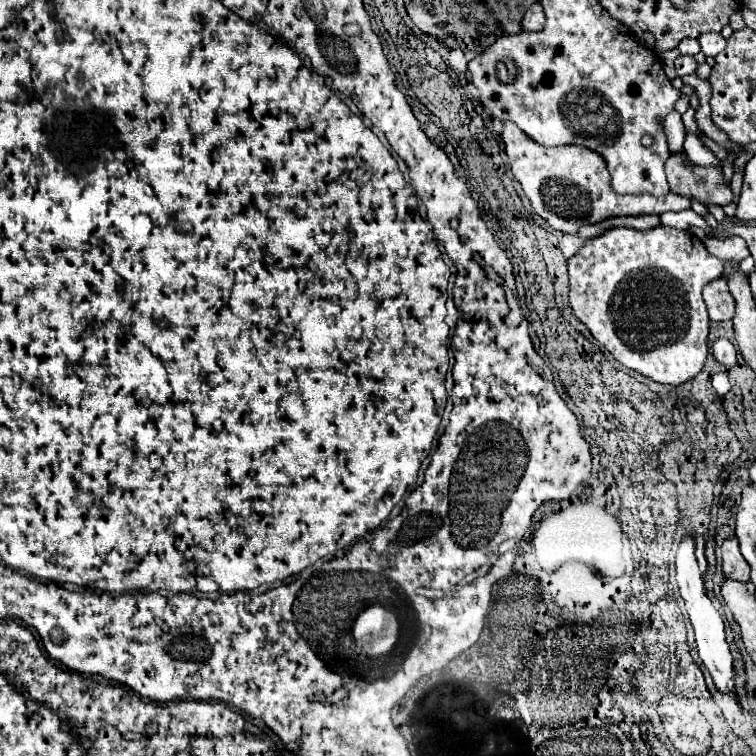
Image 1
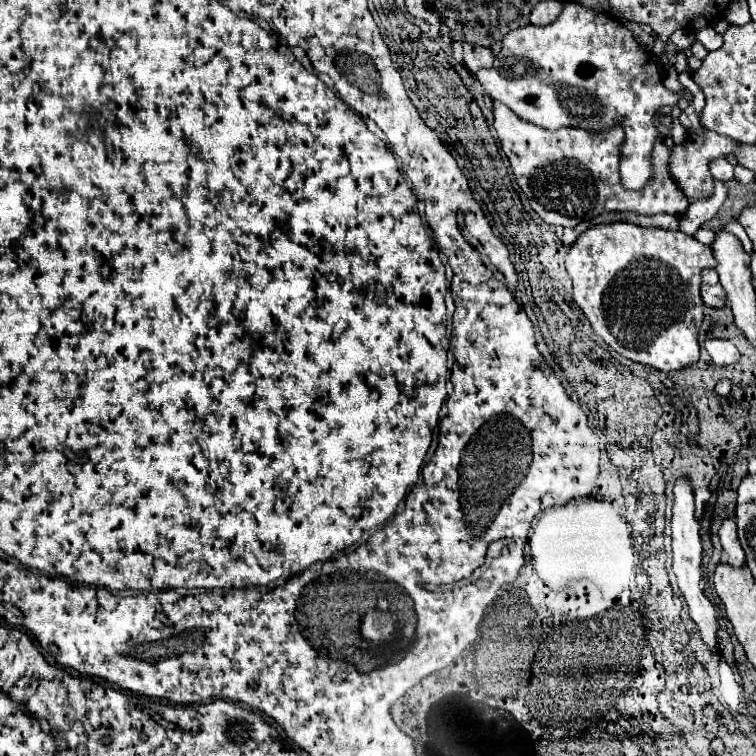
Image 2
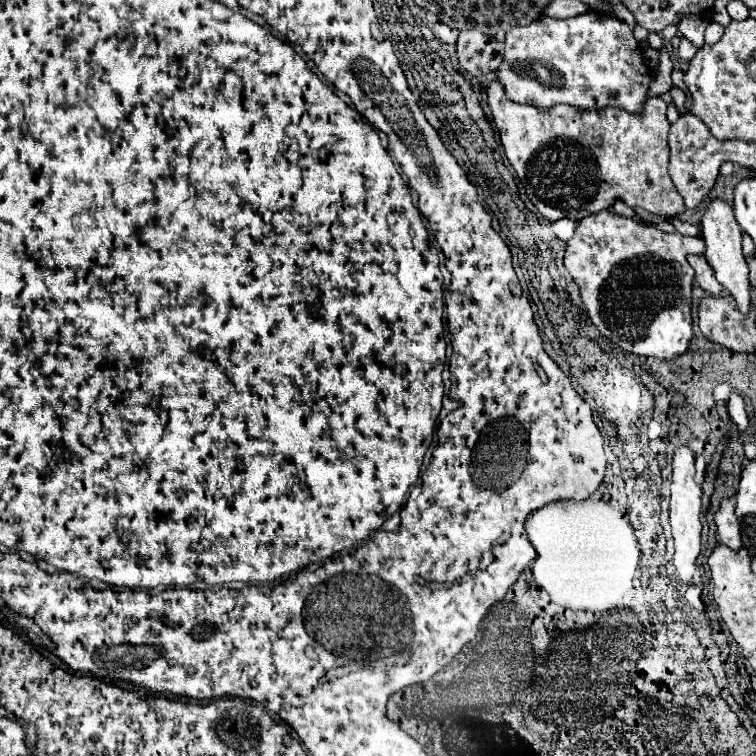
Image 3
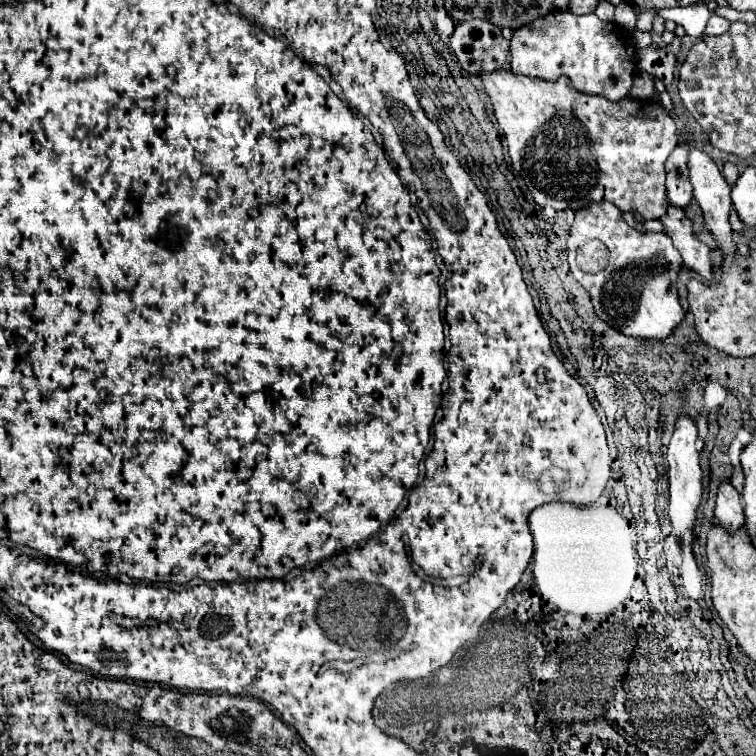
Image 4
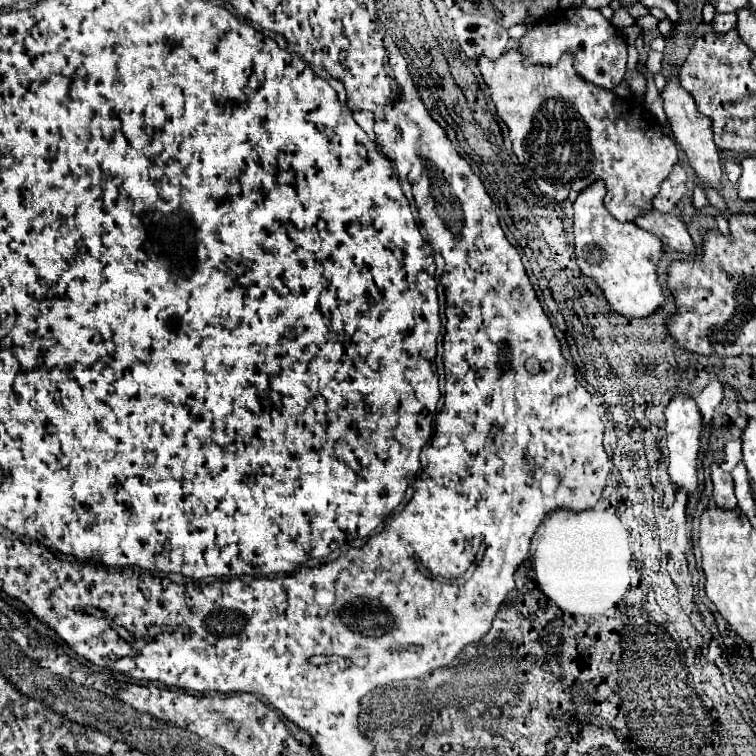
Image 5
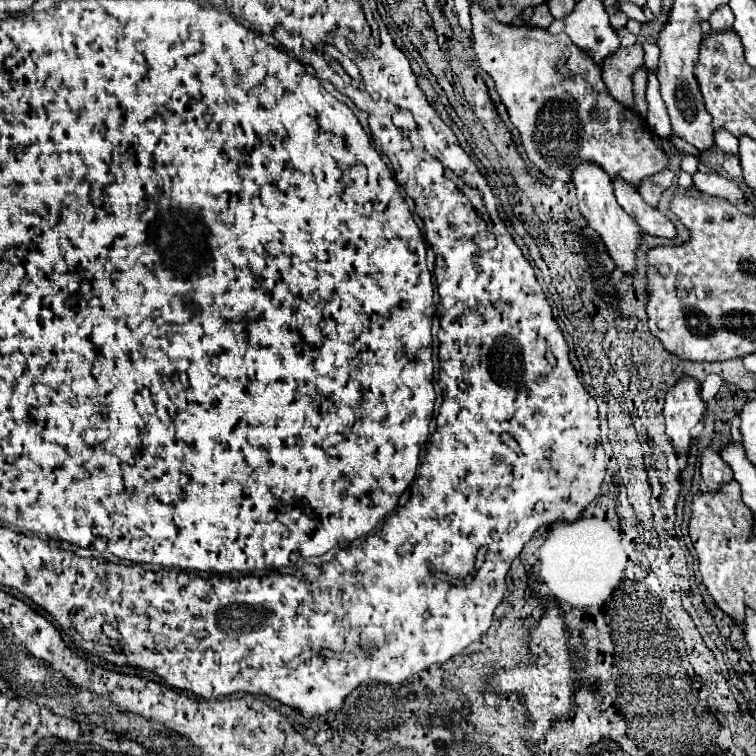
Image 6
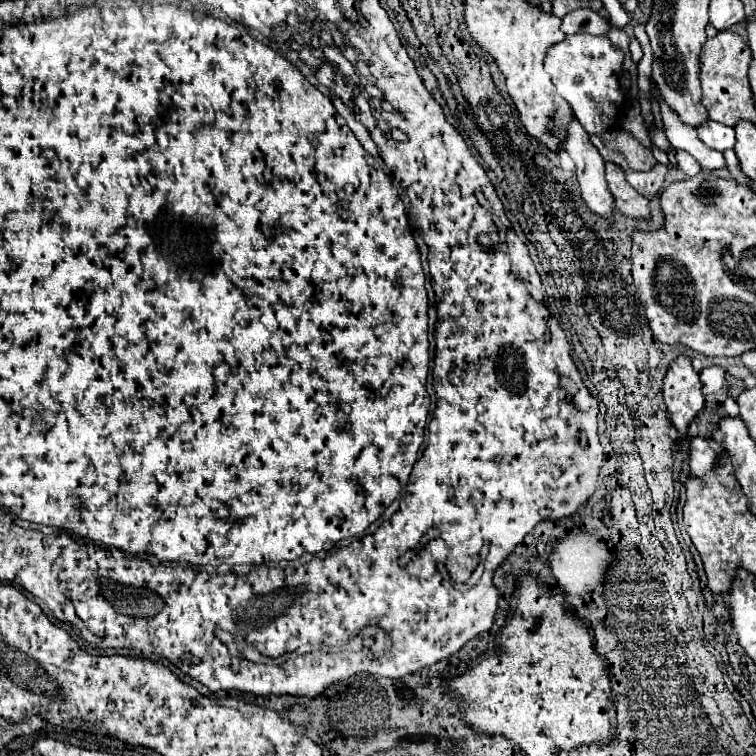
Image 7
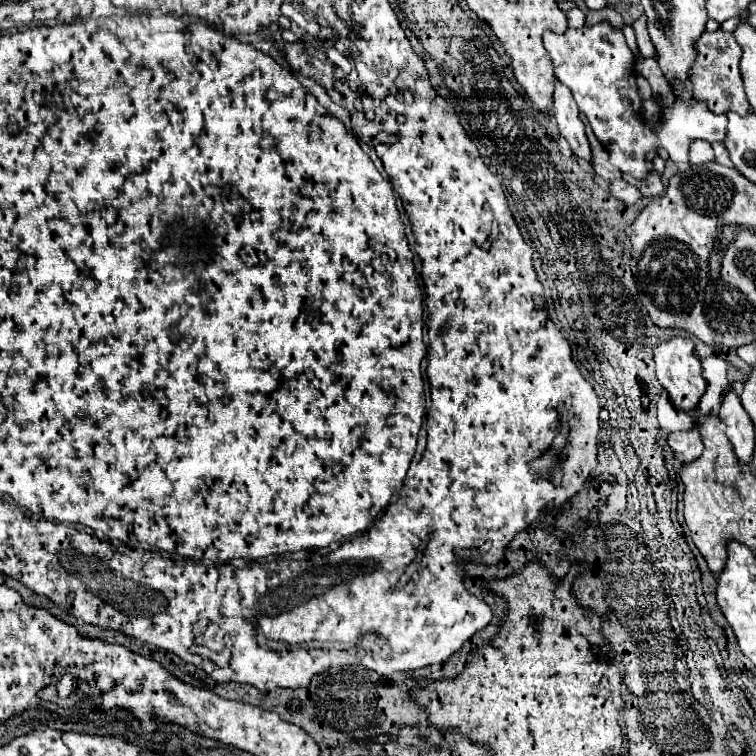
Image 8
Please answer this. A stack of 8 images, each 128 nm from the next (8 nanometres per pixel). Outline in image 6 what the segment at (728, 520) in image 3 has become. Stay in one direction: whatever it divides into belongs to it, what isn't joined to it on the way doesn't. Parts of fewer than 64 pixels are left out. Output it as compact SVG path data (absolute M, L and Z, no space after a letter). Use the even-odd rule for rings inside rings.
M706 448L700 456L700 476L708 490L718 490L724 482L732 480L732 470L716 450Z

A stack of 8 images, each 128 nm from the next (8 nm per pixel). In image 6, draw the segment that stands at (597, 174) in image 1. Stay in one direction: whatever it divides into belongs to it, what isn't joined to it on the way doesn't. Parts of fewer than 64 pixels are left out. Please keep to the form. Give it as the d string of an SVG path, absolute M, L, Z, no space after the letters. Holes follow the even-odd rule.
M478 2L470 4L470 16L472 48L480 68L494 78L510 120L520 132L526 156L544 176L568 182L572 168L590 160L604 168L612 180L620 176L636 186L646 176L668 166L668 156L654 146L646 122L608 94L600 78L600 66L590 56L584 56L566 34L548 34L548 28L528 24L502 24ZM568 74L580 74L590 80L598 100L592 112L570 106L568 96L558 88Z

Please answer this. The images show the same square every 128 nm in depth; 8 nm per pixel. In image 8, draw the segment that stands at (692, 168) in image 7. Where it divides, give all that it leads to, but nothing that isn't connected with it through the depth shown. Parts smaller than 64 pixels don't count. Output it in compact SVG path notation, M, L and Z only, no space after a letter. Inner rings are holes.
M598 22L594 26L582 26L580 30L568 28L564 34L544 32L544 46L552 58L556 78L566 84L574 100L578 102L580 112L588 118L596 138L610 154L610 162L620 172L630 172L636 178L648 176L646 156L652 148L664 148L670 154L670 160L676 164L688 162L688 148L694 140L722 142L726 134L726 116L712 114L706 102L696 100L694 96L684 102L680 92L684 82L674 78L670 84L676 92L672 108L662 108L656 128L652 128L642 116L642 96L636 86L634 76L634 54L628 48L620 28L614 28L610 22Z

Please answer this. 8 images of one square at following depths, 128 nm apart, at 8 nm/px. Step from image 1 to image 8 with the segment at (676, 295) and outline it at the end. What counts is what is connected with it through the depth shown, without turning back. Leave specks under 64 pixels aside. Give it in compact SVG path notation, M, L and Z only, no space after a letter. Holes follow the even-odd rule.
M556 82L556 90L554 90L552 98L554 98L552 112L556 116L560 134L568 140L572 152L578 158L590 160L590 146L588 146L586 132L584 132L586 126L580 118L580 110L576 106L576 100L572 98L572 92L566 90L566 86L562 82Z

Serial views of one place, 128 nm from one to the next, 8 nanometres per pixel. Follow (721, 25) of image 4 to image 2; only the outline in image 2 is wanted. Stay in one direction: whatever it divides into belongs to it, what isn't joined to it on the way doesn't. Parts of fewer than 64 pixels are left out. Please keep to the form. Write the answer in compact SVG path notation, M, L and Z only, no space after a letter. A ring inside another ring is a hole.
M710 26L704 28L704 30L698 30L696 40L700 40L706 50L716 50L716 48L722 46L722 36L718 32L714 32Z

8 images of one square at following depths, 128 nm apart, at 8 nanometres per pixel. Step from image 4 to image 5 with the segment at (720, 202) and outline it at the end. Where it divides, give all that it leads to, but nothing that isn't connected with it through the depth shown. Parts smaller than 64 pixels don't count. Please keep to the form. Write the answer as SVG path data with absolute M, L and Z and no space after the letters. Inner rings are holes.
M672 66L676 72L668 78L664 90L662 90L662 100L664 100L664 112L668 116L672 134L676 138L676 142L682 146L682 150L688 156L688 162L692 166L692 170L698 174L698 178L712 186L712 188L720 188L720 180L722 180L722 166L720 166L720 154L718 148L714 144L714 134L712 134L712 122L708 122L708 118L704 118L704 114L700 114L696 110L696 102L692 102L692 96L688 94L688 90L684 90L680 86L680 76L678 70L680 66Z

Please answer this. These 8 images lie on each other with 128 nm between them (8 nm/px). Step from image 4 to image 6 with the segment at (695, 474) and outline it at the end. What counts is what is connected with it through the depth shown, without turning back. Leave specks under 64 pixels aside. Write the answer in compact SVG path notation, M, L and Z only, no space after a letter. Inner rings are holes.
M680 378L680 382L668 390L664 404L666 434L678 452L690 448L690 430L702 420L704 410L706 402L694 378Z

